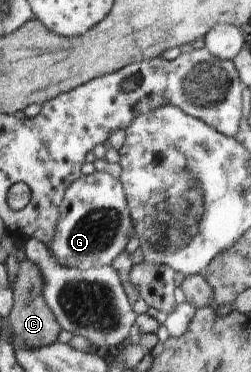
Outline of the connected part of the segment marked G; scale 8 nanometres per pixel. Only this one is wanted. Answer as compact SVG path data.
M108 172L82 175L67 188L59 205L55 236L49 245L54 259L67 268L99 268L110 266L125 251L135 229L129 214L126 194L120 180Z

